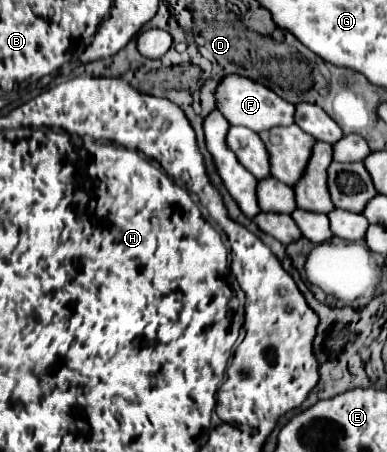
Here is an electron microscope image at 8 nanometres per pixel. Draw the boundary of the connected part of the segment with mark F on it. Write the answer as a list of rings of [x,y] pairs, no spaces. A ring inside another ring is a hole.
[[[238,74],[224,76],[220,80],[220,84],[218,84],[218,88],[216,88],[214,98],[216,98],[216,108],[234,126],[246,126],[246,128],[250,128],[254,132],[262,132],[262,130],[270,130],[274,126],[290,126],[290,124],[294,124],[294,106],[290,102],[280,98],[268,86],[264,86],[260,82],[254,82],[250,78],[238,76]]]

